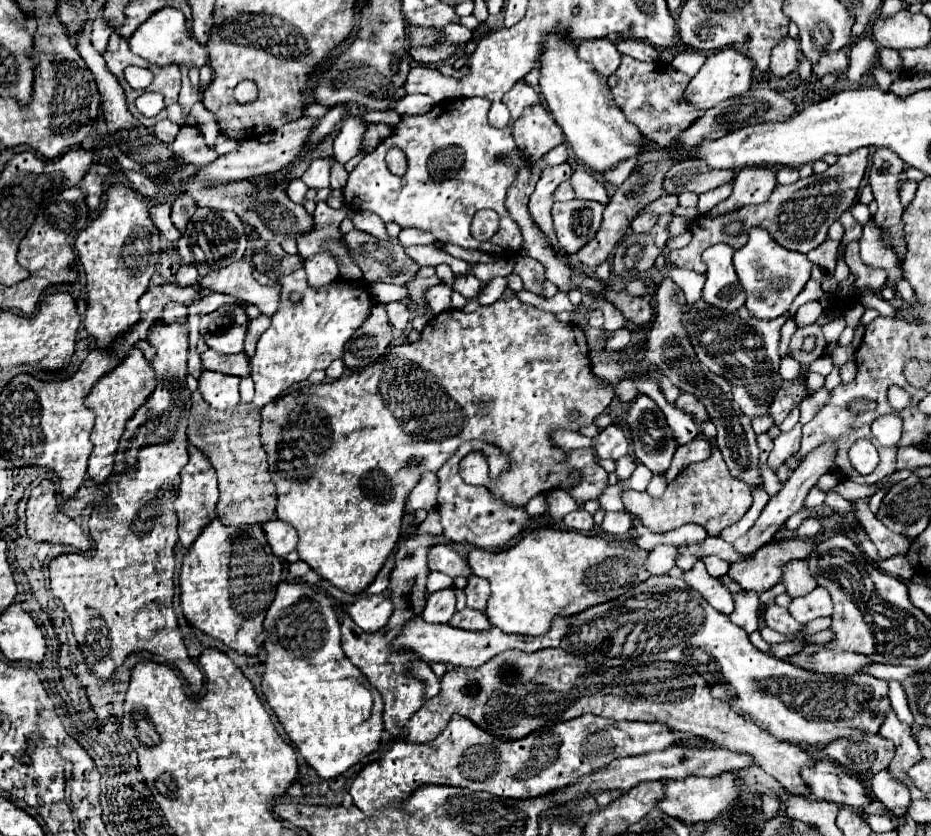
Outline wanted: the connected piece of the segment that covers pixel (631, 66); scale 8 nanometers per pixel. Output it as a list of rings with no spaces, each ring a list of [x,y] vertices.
[[[622,56],[620,68],[608,78],[614,104],[624,112],[626,120],[630,120],[642,132],[642,136],[646,136],[646,140],[654,144],[654,148],[664,148],[666,144],[670,144],[674,136],[684,132],[700,116],[698,108],[690,108],[690,104],[682,100],[688,82],[690,78],[686,74],[674,70],[668,64],[648,64],[630,56]]]

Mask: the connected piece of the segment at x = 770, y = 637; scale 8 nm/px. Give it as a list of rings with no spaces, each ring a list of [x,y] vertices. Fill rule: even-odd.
[[[762,628],[762,630],[760,630],[760,634],[762,634],[762,638],[764,638],[768,644],[778,644],[778,642],[786,642],[786,640],[792,640],[792,638],[794,638],[794,636],[778,634],[778,632],[770,630],[770,628]]]

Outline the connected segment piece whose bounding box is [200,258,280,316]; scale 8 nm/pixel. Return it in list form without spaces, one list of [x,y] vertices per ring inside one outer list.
[[[248,258],[206,274],[200,280],[200,286],[214,292],[242,298],[248,304],[258,306],[260,312],[266,316],[272,316],[280,304],[280,286],[258,284],[252,276],[252,264]]]

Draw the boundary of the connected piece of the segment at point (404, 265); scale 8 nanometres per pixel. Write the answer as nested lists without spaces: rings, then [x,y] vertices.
[[[362,230],[348,232],[344,236],[344,244],[352,250],[356,264],[370,284],[406,284],[420,270],[420,266],[404,252],[402,246],[376,240]]]

